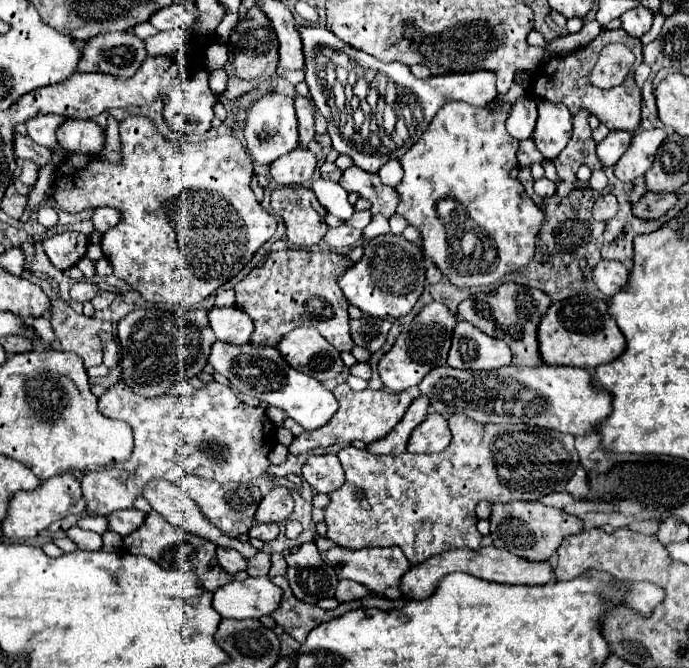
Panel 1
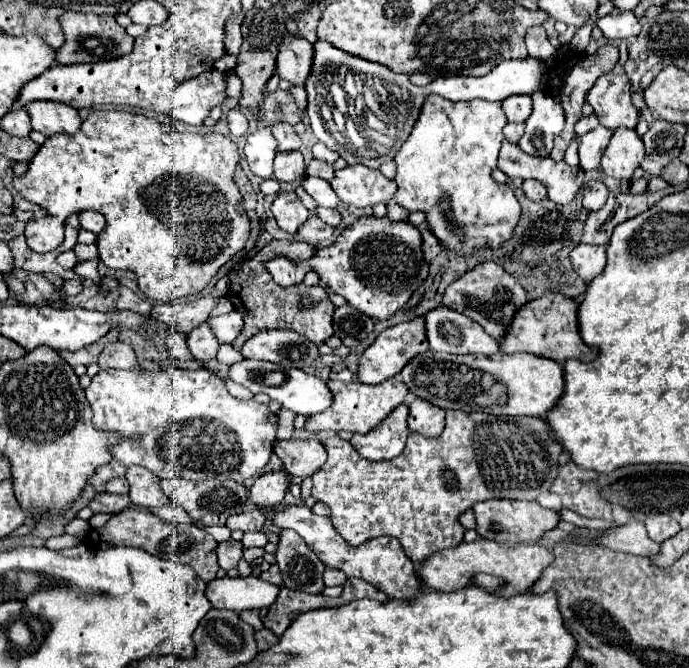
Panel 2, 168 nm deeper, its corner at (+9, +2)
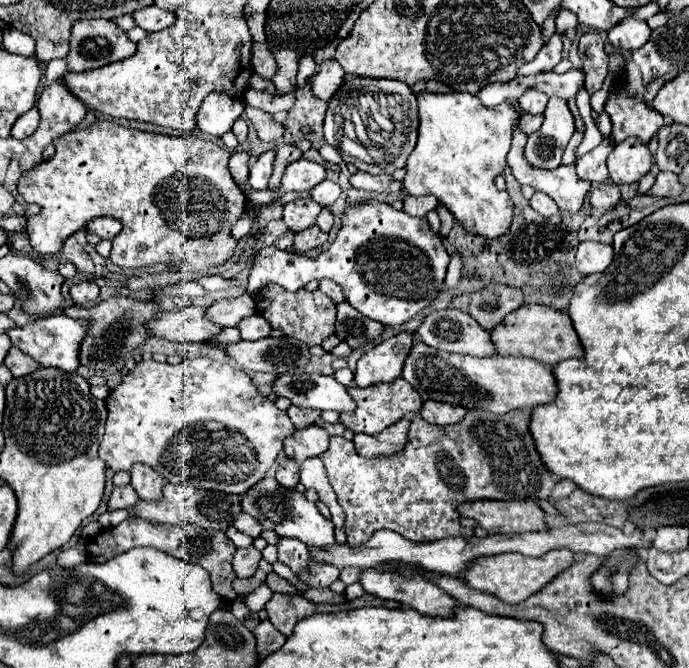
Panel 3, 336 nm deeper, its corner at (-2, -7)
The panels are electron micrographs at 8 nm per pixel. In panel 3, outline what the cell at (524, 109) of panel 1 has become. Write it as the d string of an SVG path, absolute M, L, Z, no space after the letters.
M525 90L525 94L519 98L519 104L521 104L521 110L523 112L543 112L545 106L547 106L547 94L539 92L539 90Z

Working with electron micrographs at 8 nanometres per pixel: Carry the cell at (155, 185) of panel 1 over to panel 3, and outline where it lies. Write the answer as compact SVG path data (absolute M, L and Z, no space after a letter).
M97 120L91 126L83 128L83 130L71 130L59 138L53 140L55 146L55 156L47 162L43 162L39 168L35 168L35 172L29 172L27 176L21 176L19 180L19 192L27 202L35 202L41 206L41 212L35 216L29 216L27 220L27 232L31 236L31 246L39 252L39 254L55 254L61 250L63 242L77 232L79 228L85 228L85 224L97 216L113 216L117 220L121 220L123 230L113 238L113 250L111 250L111 260L121 266L121 268L139 268L139 266L151 266L151 264L175 264L177 270L201 270L201 268L211 268L211 266L223 266L231 256L233 250L237 246L237 242L231 238L231 226L239 220L239 216L243 214L245 206L247 206L247 198L243 194L243 190L237 190L237 184L227 168L229 164L229 152L227 148L221 148L209 140L203 138L193 138L193 136L161 136L161 134L151 134L151 132L141 132L141 130L131 130L131 128L123 128L115 122L109 120Z

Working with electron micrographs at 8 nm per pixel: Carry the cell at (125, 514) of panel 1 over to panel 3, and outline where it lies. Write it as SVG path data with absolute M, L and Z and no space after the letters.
M125 484L125 486L115 486L115 488L113 488L113 494L111 494L111 498L109 498L109 510L131 508L137 500L139 500L139 496L133 492L131 484Z

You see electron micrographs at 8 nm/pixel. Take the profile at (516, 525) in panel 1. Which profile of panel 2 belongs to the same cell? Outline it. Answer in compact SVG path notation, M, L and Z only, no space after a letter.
M482 501L474 505L474 515L478 523L478 535L496 543L538 543L546 531L554 529L560 523L560 515L556 511L544 509L536 501Z

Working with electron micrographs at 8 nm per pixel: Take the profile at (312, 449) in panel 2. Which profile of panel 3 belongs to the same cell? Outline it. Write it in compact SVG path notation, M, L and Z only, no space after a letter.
M309 424L301 430L295 430L291 436L287 436L283 440L283 450L289 458L303 462L305 458L319 456L319 452L325 452L327 440L329 440L329 434L325 428L317 424Z

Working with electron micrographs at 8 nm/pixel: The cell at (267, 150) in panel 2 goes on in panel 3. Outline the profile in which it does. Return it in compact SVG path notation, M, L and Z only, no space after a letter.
M265 152L259 156L259 160L251 166L251 174L249 174L249 184L255 190L265 190L269 176L273 172L273 162L275 162L275 154L273 152Z

